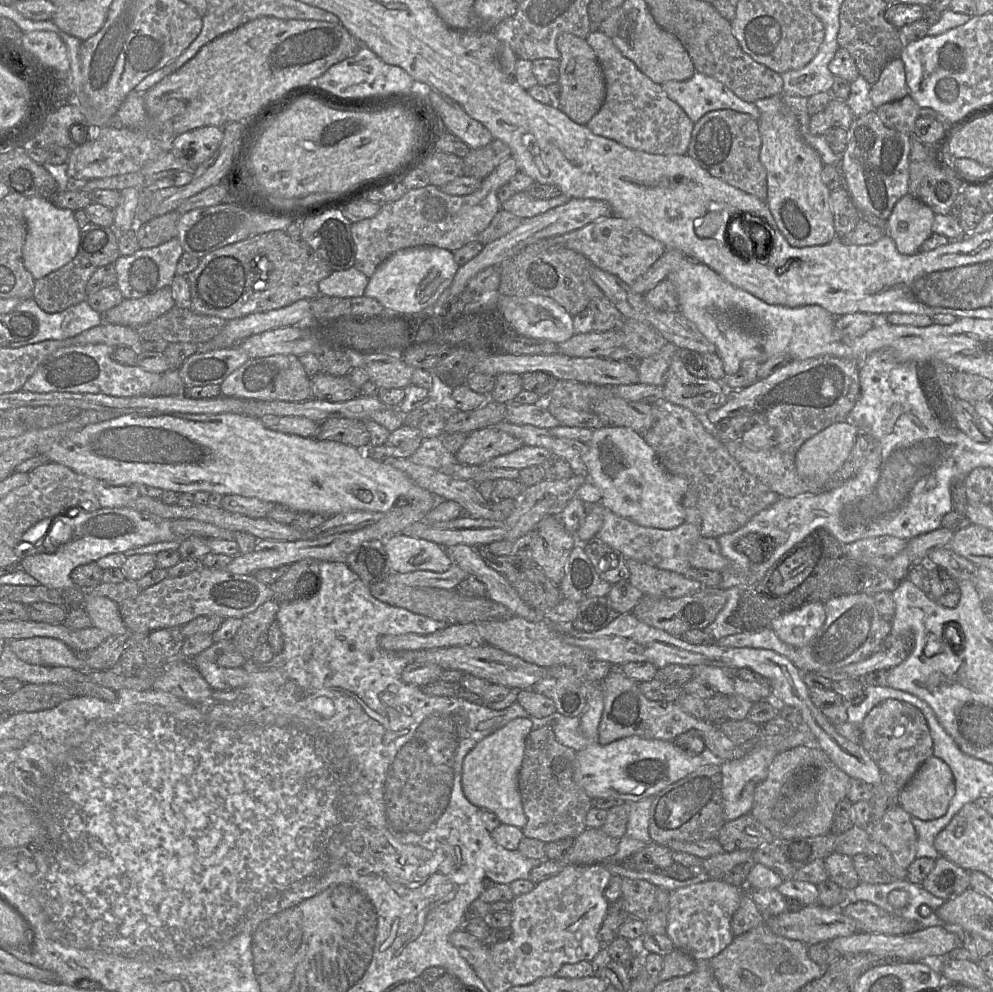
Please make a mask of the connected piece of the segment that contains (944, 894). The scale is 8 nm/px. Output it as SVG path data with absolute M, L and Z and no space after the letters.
M939 856L921 885L934 896L947 901L970 888L969 872Z

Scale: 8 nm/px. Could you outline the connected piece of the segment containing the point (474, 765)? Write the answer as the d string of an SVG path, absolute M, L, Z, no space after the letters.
M516 718L479 741L466 755L462 766L462 789L465 797L482 810L493 812L501 823L522 829L527 822L518 787L525 741L532 722Z

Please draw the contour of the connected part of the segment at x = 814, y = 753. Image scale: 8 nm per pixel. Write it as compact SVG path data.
M817 745L797 746L774 758L766 779L755 788L750 814L779 841L826 834L837 805L846 798L850 780Z

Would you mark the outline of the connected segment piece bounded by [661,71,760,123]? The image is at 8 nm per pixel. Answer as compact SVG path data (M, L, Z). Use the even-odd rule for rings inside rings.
M697 71L688 80L667 81L661 87L693 123L706 113L720 109L745 113L757 121L760 116L754 103L742 100L720 81Z

